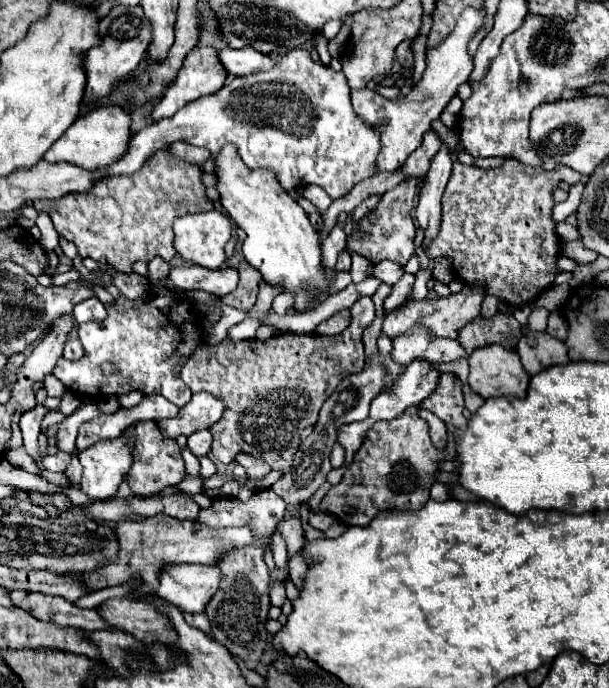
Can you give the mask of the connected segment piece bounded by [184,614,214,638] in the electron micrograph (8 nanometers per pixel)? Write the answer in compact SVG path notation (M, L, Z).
M184 614L184 618L186 618L186 622L188 622L190 626L194 626L194 628L198 628L198 630L202 630L204 634L208 634L208 636L214 638L214 632L212 632L212 628L210 628L210 622L208 622L206 614Z

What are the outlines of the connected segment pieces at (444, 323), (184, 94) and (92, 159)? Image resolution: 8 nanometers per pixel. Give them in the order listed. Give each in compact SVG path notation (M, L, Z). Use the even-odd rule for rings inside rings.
M464 284L464 288L458 294L452 294L448 298L434 298L432 296L432 286L430 286L428 298L424 298L420 302L408 302L404 308L386 312L382 330L390 338L394 338L394 336L400 336L402 332L410 332L410 328L414 328L414 324L430 324L430 328L434 328L434 336L456 338L458 328L462 328L462 324L470 322L472 316L480 314L480 304L482 304L484 296L486 296L484 288L474 288L474 284L472 286Z
M194 48L194 50L190 50L188 56L184 58L184 64L182 64L176 80L166 88L162 100L156 104L156 108L152 112L152 120L158 122L164 116L174 116L188 102L218 92L224 86L224 80L226 80L226 70L222 68L222 64L218 64L218 56L216 56L214 48Z
M114 104L114 106L92 108L76 118L76 122L52 144L44 160L50 164L72 162L86 170L94 170L116 162L116 156L122 156L126 152L128 138L130 138L130 114L122 106Z

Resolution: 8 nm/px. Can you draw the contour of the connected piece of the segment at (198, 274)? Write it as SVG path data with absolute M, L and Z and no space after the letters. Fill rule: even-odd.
M176 266L170 268L168 274L170 282L184 292L190 290L204 290L216 296L230 294L238 284L238 270L236 268L218 268L206 270L202 266Z

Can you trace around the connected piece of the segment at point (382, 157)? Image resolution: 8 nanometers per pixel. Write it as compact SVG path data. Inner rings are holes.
M468 6L460 14L458 24L450 32L450 36L442 44L426 50L426 70L422 78L412 86L412 90L406 96L400 96L398 100L388 100L370 88L352 90L354 112L370 128L376 128L380 132L380 152L376 158L376 174L396 172L406 162L406 158L422 144L422 136L428 130L432 130L432 120L440 118L446 104L456 96L458 86L468 82L474 70L474 58L468 54L468 44L482 30L486 30L486 8Z

